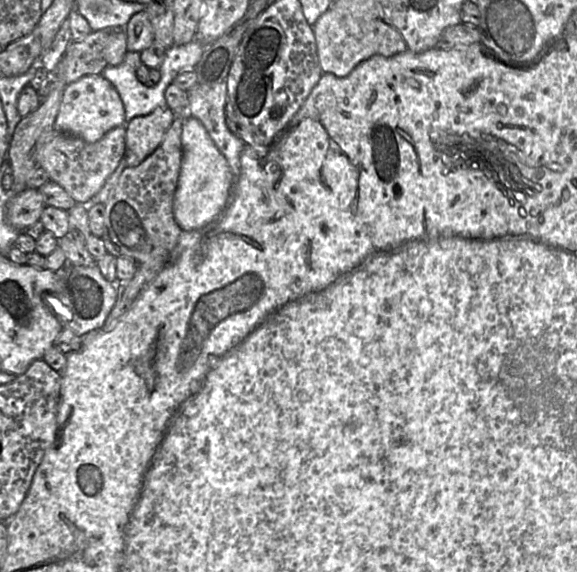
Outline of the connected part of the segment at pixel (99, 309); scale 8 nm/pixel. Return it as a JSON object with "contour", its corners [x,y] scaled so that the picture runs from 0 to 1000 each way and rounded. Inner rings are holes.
{"contour":[[[114,458],[114,465],[111,465],[109,470],[111,470],[111,486],[114,488],[114,505],[113,505],[111,510],[107,510],[107,512],[102,514],[102,516],[97,516],[97,517],[81,516],[81,517],[78,517],[78,526],[80,526],[80,530],[87,535],[87,538],[90,540],[90,544],[92,544],[92,545],[95,547],[95,551],[99,552],[99,558],[104,561],[104,565],[106,565],[107,570],[109,570],[109,575],[120,575],[120,577],[127,579],[130,584],[133,584],[135,587],[139,587],[139,586],[149,586],[149,584],[153,584],[153,582],[156,582],[156,580],[166,579],[166,577],[170,577],[170,575],[175,575],[175,573],[182,568],[182,565],[184,565],[184,561],[185,561],[185,556],[189,554],[189,549],[192,547],[192,544],[194,544],[194,540],[196,540],[196,537],[198,537],[198,533],[199,533],[199,530],[201,530],[201,523],[203,523],[203,500],[201,500],[201,497],[185,491],[185,490],[179,484],[179,481],[177,481],[177,477],[175,477],[173,470],[170,469],[170,465],[168,465],[166,462],[154,463],[154,465],[142,465],[142,463],[125,462],[123,458]],[[94,528],[97,528],[95,531],[97,531],[101,537],[106,537],[106,535],[118,537],[118,538],[114,538],[116,544],[114,544],[114,545],[109,545],[109,552],[101,547],[102,542],[95,540],[95,531],[94,531]]]}

